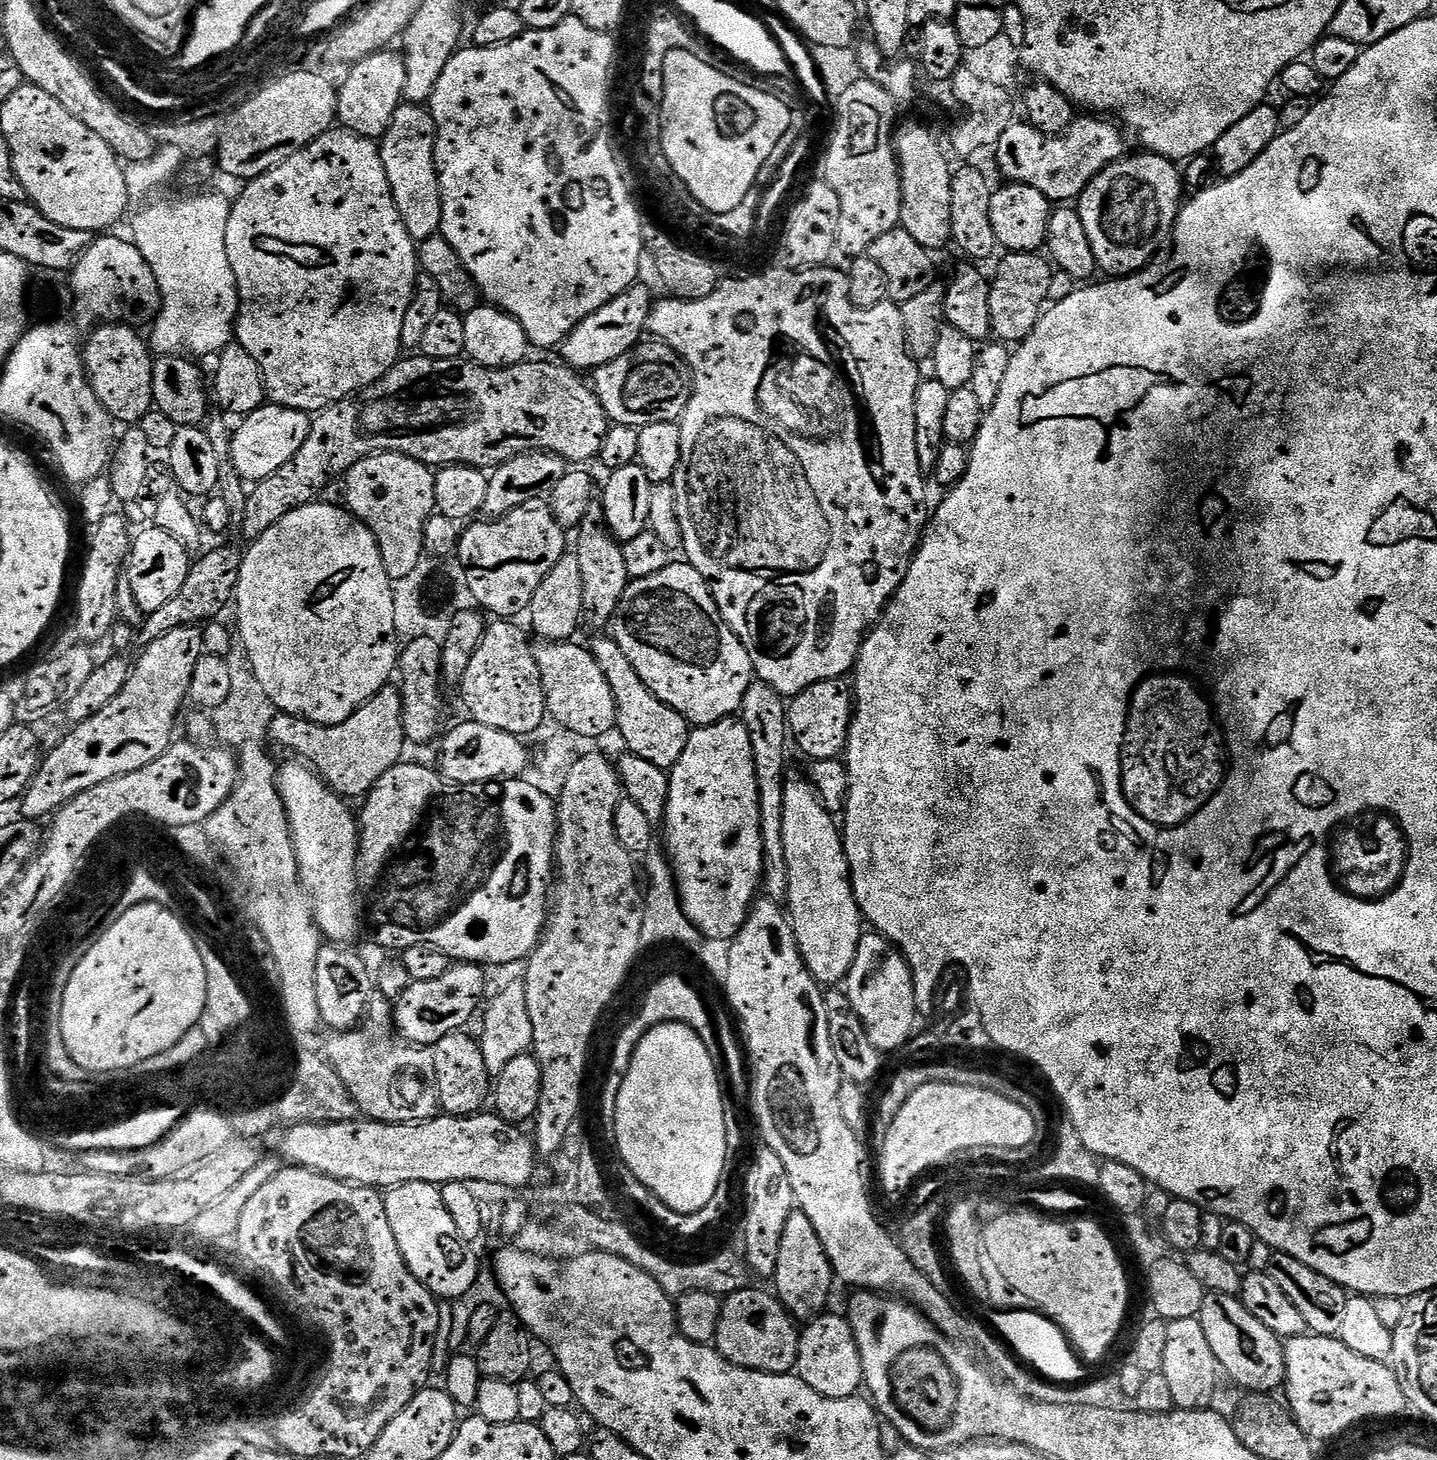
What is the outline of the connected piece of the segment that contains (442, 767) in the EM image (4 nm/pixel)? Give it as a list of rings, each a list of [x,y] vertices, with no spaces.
[[[475,718],[465,721],[443,733],[444,745],[440,748],[438,768],[445,780],[451,780],[453,784],[484,784],[516,778],[523,773],[520,771],[528,764],[528,748],[521,737],[486,726]]]

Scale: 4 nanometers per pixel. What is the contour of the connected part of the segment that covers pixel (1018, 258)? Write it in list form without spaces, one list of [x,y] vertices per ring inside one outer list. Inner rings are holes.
[[[1008,252],[990,280],[990,322],[992,336],[1009,346],[1019,345],[1039,322],[1045,311],[1044,299],[1054,288],[1054,268],[1036,252]]]

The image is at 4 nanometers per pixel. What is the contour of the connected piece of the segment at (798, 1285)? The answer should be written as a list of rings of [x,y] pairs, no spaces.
[[[793,1210],[790,1218],[786,1218],[782,1242],[778,1242],[778,1266],[774,1283],[776,1299],[797,1322],[814,1320],[827,1309],[824,1307],[832,1296],[832,1284],[834,1285],[832,1263],[822,1246],[822,1238],[818,1238],[818,1230],[814,1230],[810,1218],[806,1218],[802,1211]]]

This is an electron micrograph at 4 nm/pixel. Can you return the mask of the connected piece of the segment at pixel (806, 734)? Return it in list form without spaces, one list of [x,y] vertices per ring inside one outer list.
[[[843,679],[823,680],[791,697],[788,730],[795,747],[797,744],[809,756],[809,761],[835,760],[848,747],[848,731],[854,715],[854,692],[844,683]]]

